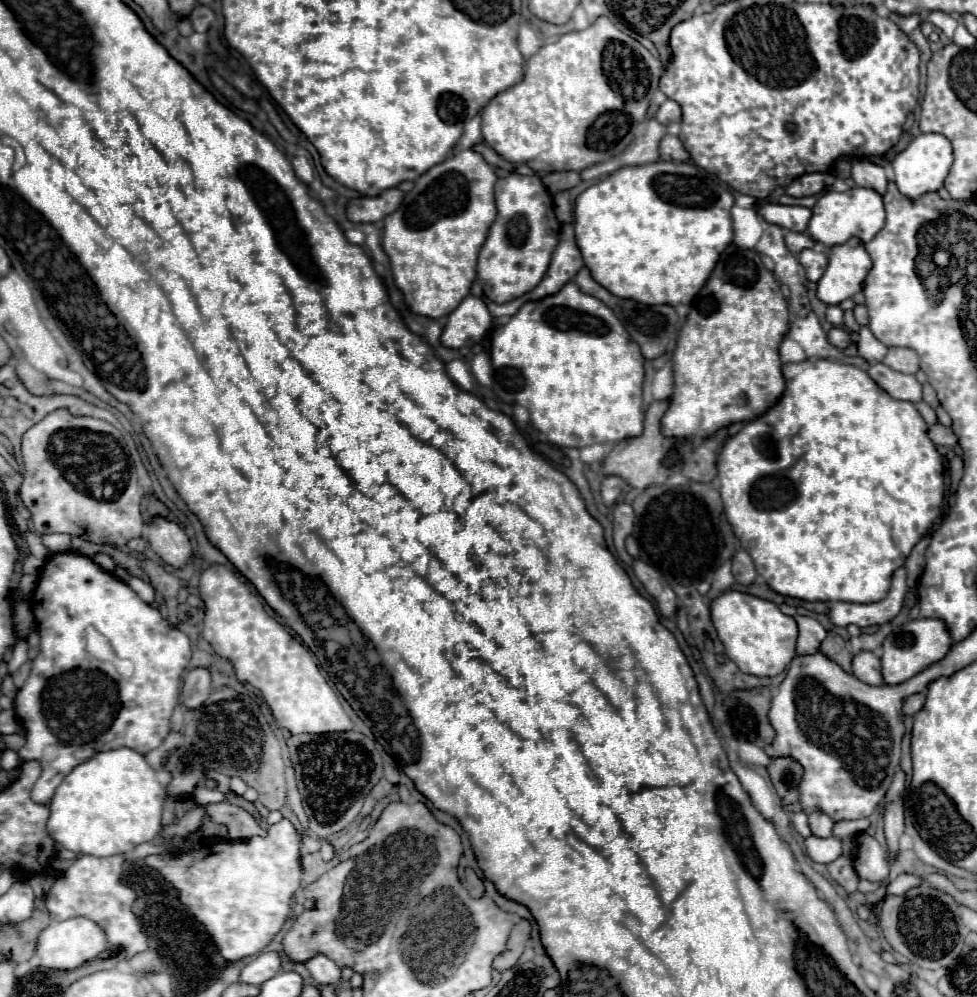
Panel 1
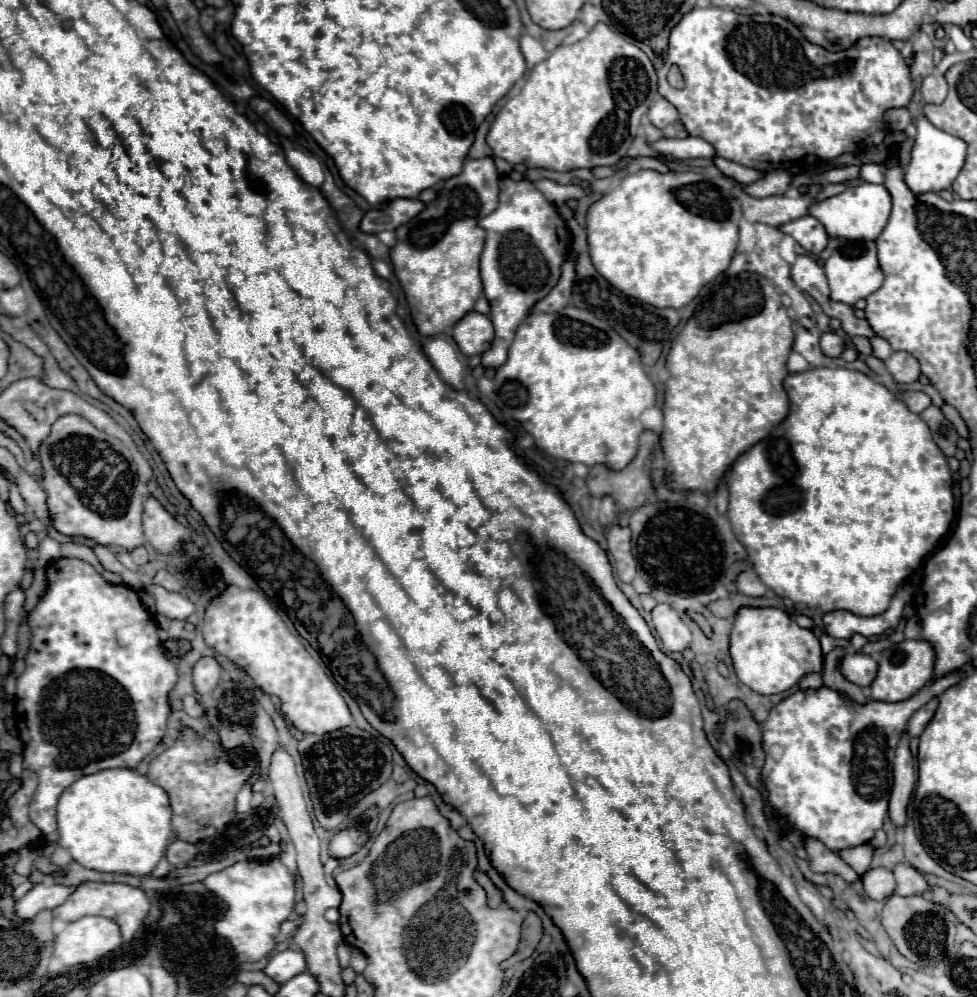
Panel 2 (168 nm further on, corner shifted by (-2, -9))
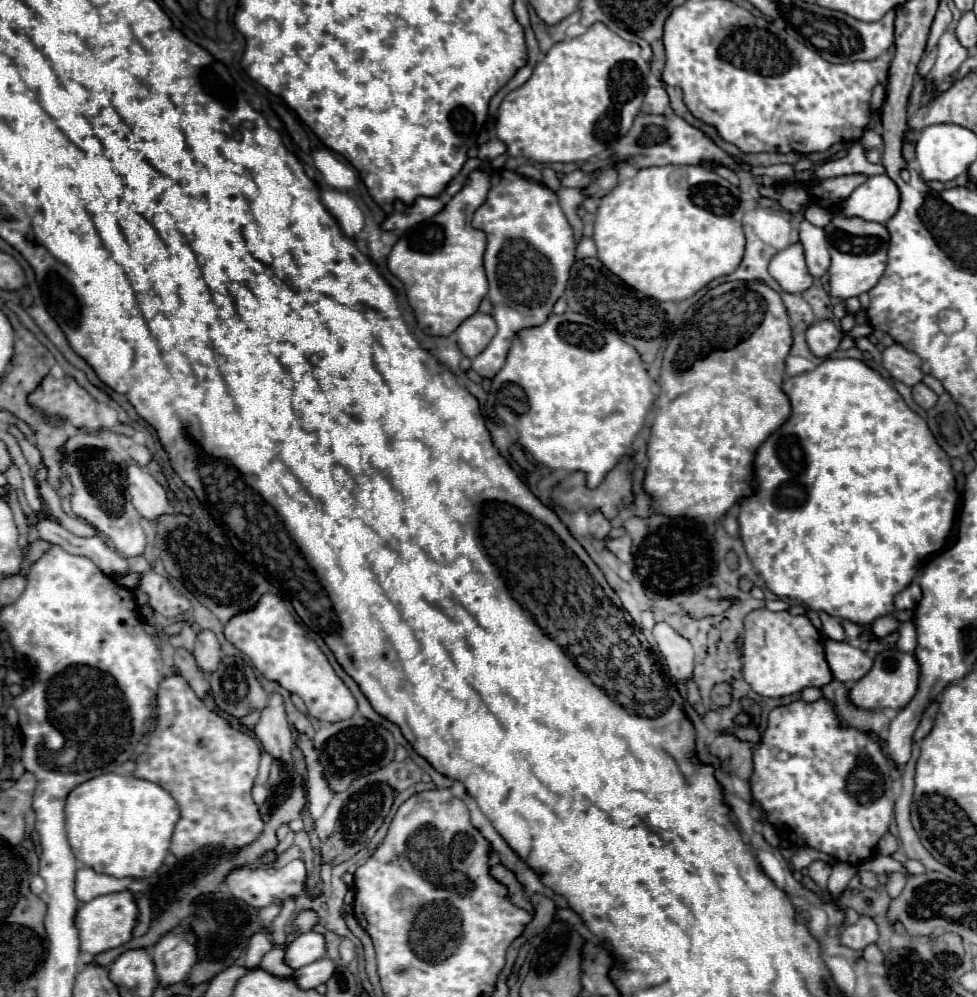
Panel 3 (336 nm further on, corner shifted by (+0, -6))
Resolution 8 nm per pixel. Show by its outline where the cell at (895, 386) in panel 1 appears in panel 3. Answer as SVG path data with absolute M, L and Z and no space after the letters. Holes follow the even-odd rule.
M919 382L919 384L913 386L913 400L915 400L921 408L929 410L929 408L935 406L935 402L937 402L937 394L935 394L931 388L927 388L923 382Z

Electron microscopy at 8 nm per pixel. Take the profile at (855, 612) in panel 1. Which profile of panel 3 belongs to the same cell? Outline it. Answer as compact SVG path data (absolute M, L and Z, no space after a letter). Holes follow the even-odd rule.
M821 612L819 616L821 616L821 622L823 622L823 628L821 628L821 630L823 630L825 638L831 638L831 640L837 640L837 642L845 640L843 628L841 628L841 624L839 624L837 618L833 618L833 616L825 614L825 612Z

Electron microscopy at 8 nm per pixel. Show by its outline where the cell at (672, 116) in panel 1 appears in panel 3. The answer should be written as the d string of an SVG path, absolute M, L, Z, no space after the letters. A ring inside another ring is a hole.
M661 86L649 88L645 94L641 110L649 112L649 114L665 114L667 108L669 108L669 96L667 96L665 88L661 88Z

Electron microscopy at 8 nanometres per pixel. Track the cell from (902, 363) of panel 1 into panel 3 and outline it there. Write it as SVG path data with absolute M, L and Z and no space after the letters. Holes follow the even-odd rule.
M893 344L883 352L883 366L891 374L893 380L903 382L907 386L915 386L923 380L921 358L915 352L905 350L901 344Z

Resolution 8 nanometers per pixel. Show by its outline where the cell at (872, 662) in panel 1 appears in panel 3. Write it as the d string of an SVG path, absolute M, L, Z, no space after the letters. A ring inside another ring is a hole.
M825 640L825 656L835 680L845 684L857 682L873 666L873 660L861 648L855 648L849 642Z

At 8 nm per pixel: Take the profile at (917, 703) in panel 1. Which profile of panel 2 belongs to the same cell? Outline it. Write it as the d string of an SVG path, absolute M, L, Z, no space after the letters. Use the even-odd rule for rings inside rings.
M931 699L931 703L923 705L919 711L915 711L909 719L909 725L907 725L907 735L909 737L917 737L921 735L921 731L927 727L927 723L931 721L933 713L937 709L937 699Z

